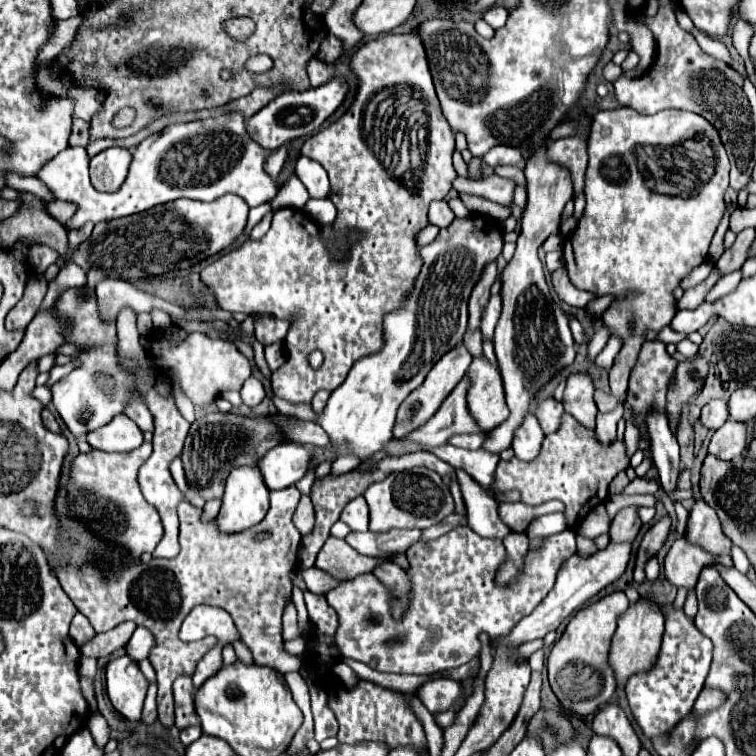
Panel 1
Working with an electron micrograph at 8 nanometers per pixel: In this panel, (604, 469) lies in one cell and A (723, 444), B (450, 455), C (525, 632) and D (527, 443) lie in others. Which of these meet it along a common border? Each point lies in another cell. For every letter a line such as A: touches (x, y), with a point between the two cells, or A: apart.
A: apart
B: touches (493, 476)
C: touches (585, 557)
D: touches (535, 456)

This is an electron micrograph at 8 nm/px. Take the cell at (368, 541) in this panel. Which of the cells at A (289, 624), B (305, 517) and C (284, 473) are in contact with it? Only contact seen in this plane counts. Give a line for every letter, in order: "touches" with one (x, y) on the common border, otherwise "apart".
A: apart
B: apart
C: apart

